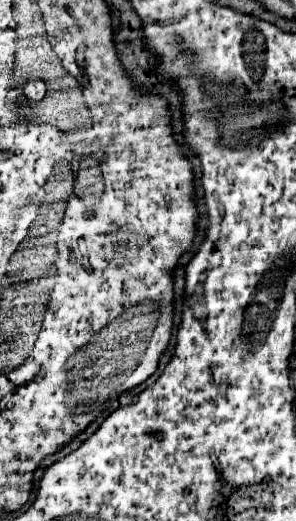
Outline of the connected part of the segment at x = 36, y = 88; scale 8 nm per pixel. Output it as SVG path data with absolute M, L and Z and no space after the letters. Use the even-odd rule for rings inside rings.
M43 80L29 81L23 86L23 95L26 98L31 98L31 100L41 100L43 98L42 92L42 83L45 83Z

